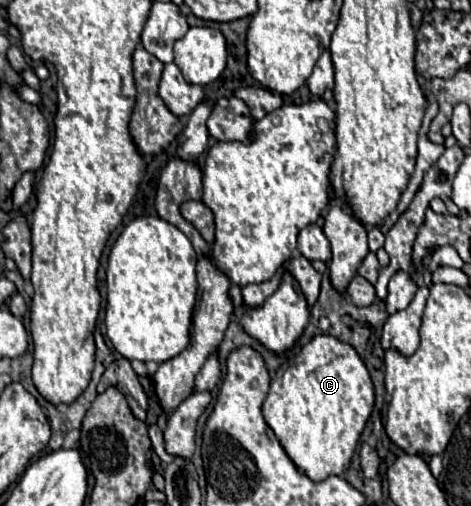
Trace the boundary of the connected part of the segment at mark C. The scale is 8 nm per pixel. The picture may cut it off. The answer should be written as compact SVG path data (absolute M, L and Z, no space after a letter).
M321 333L295 357L281 363L263 403L263 417L291 461L313 481L323 481L349 467L373 403L373 383L357 351L337 337Z

